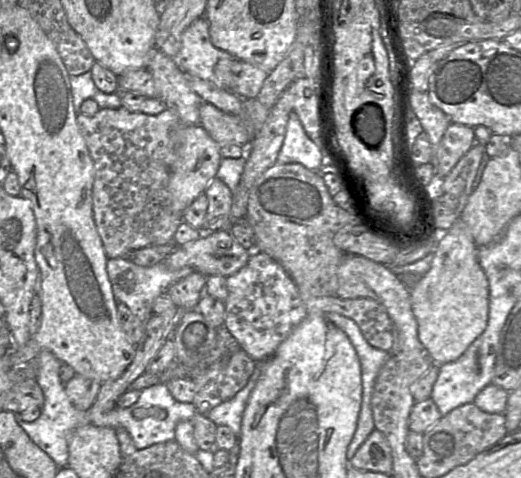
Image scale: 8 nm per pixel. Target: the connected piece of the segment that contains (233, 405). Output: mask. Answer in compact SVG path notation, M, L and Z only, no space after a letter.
M261 361L256 363L255 370L249 378L248 383L232 399L223 402L204 413L206 417L213 421L217 426L228 426L238 436L238 443L243 413L250 394L259 377L257 366L259 366L260 363Z

